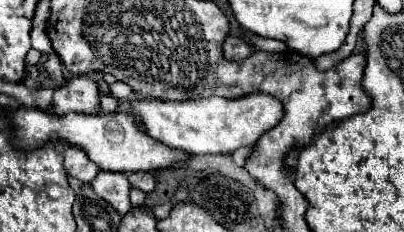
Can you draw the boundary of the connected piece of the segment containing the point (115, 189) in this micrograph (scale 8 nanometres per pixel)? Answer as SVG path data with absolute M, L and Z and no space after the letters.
M99 171L97 177L91 181L95 193L105 199L119 215L125 215L131 209L129 203L129 181L125 173L111 173L111 171Z

